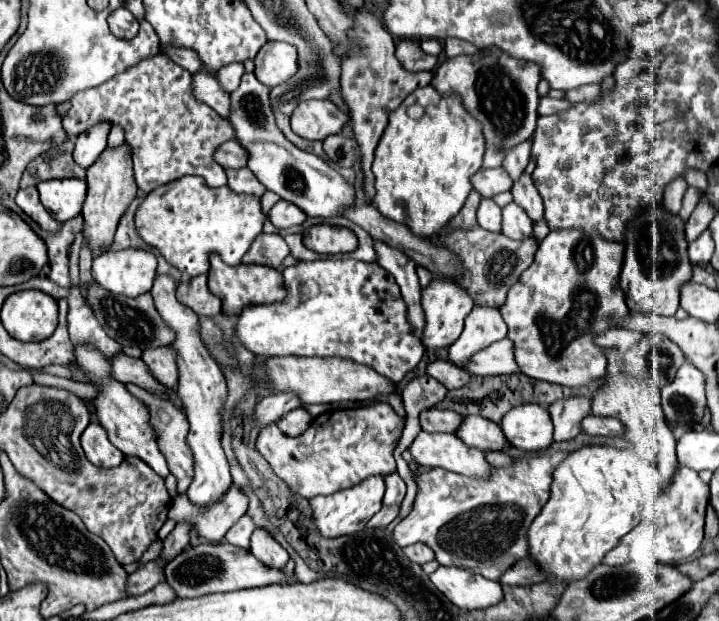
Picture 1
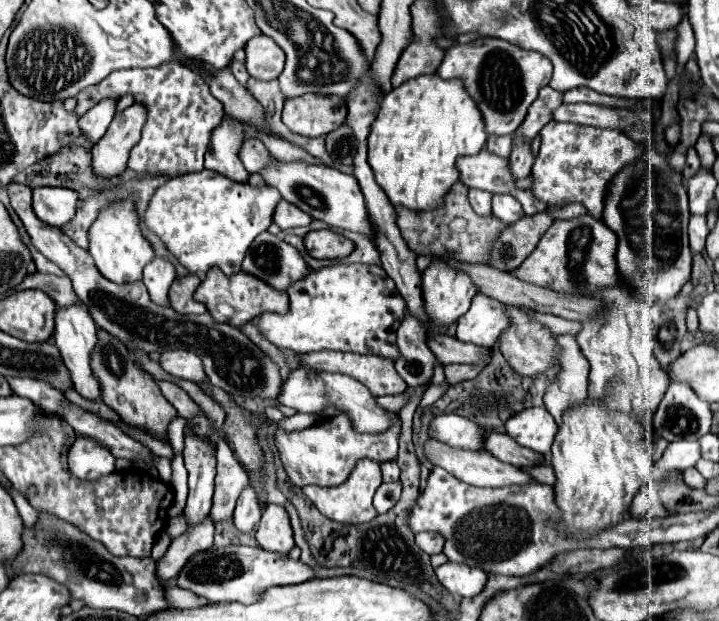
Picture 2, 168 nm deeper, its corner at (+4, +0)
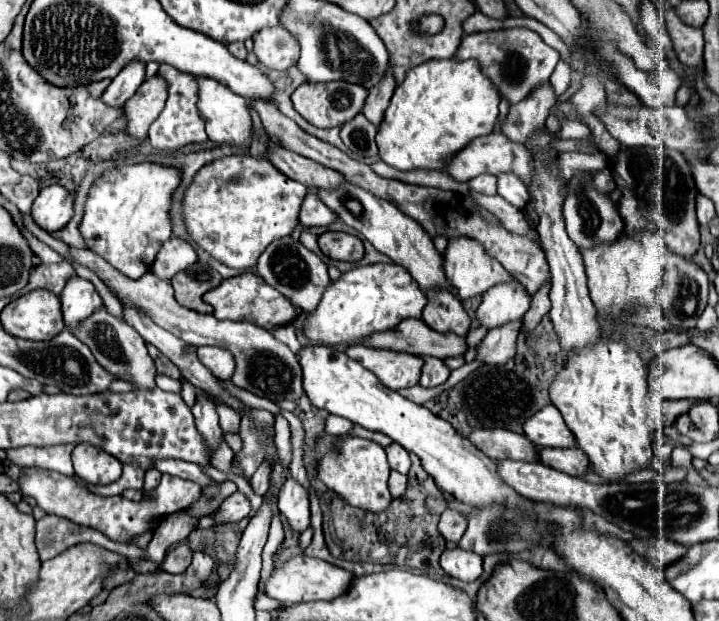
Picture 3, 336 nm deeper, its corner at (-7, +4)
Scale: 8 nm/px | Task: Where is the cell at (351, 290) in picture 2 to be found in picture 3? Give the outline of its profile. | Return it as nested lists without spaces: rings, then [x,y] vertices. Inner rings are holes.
[[[397,263],[357,265],[343,273],[337,281],[331,281],[317,309],[305,319],[303,333],[313,343],[321,345],[359,345],[373,333],[395,329],[407,317],[419,319],[425,303],[425,293],[405,267],[399,267]]]

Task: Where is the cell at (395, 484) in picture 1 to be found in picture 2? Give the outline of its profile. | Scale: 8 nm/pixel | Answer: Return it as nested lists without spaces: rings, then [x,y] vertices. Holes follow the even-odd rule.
[[[386,461],[386,463],[380,463],[382,467],[382,479],[388,483],[388,481],[398,481],[400,477],[400,467],[396,461]]]

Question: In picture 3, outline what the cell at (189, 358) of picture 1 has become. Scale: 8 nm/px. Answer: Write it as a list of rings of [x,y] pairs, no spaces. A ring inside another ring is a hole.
[[[171,237],[167,243],[163,243],[161,251],[157,253],[151,273],[155,273],[159,279],[173,279],[175,273],[187,269],[195,261],[197,261],[195,249],[189,243]]]

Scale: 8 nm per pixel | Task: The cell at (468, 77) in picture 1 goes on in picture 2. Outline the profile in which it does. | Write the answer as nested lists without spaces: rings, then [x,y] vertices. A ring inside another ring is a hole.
[[[480,37],[474,43],[456,43],[454,47],[446,49],[438,75],[442,79],[460,77],[486,121],[486,131],[494,135],[508,135],[520,127],[540,87],[548,85],[552,77],[552,63],[542,53],[524,51],[522,47],[504,39]]]

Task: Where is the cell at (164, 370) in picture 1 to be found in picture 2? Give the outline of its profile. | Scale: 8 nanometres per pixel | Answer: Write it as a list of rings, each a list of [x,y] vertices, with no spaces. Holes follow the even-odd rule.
[[[174,349],[174,351],[164,351],[160,365],[164,371],[168,371],[174,377],[182,377],[188,381],[204,381],[204,365],[198,355],[192,355],[192,351],[184,349]]]

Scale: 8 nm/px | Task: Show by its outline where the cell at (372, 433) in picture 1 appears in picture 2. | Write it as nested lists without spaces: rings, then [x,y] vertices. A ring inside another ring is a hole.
[[[336,415],[322,419],[320,423],[302,429],[302,431],[276,431],[276,447],[280,451],[280,459],[284,463],[284,469],[290,477],[290,481],[298,487],[306,485],[320,485],[320,487],[332,487],[344,483],[348,479],[348,473],[356,465],[358,459],[368,457],[376,463],[392,461],[398,453],[398,435],[400,435],[400,419],[394,415],[394,423],[388,431],[382,435],[368,435],[368,433],[356,433],[350,425],[350,419],[346,415]]]

